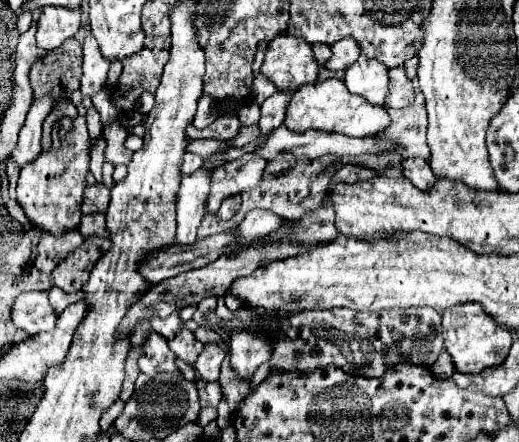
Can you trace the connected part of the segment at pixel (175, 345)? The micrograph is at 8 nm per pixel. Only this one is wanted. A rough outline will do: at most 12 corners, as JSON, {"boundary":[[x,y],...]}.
{"boundary":[[185,324],[169,348],[185,364],[193,364],[203,344]]}

